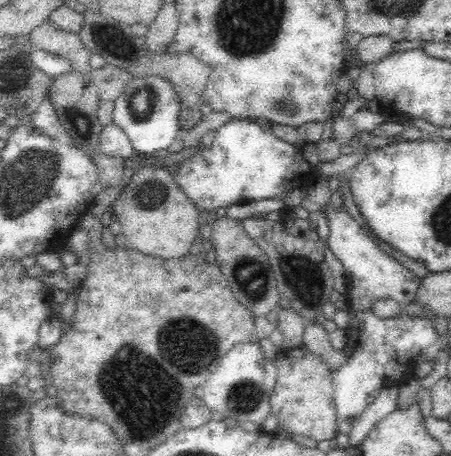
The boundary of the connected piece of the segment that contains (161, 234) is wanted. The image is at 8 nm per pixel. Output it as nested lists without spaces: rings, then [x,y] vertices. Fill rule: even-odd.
[[[142,166],[137,168],[130,182],[123,187],[120,195],[110,208],[113,217],[122,225],[121,234],[125,245],[131,250],[138,251],[146,256],[162,259],[176,259],[186,256],[199,234],[199,208],[185,196],[182,188],[173,180],[173,176],[157,166]],[[146,181],[156,181],[164,185],[166,197],[158,207],[138,207],[138,191]]]

